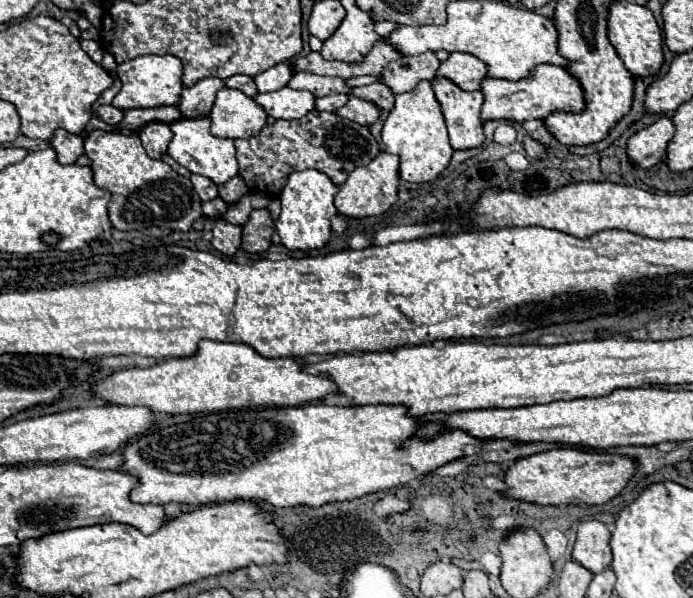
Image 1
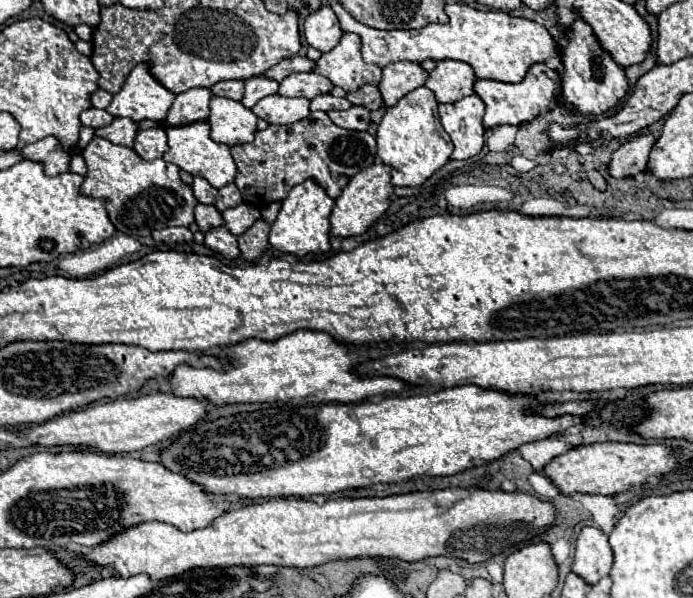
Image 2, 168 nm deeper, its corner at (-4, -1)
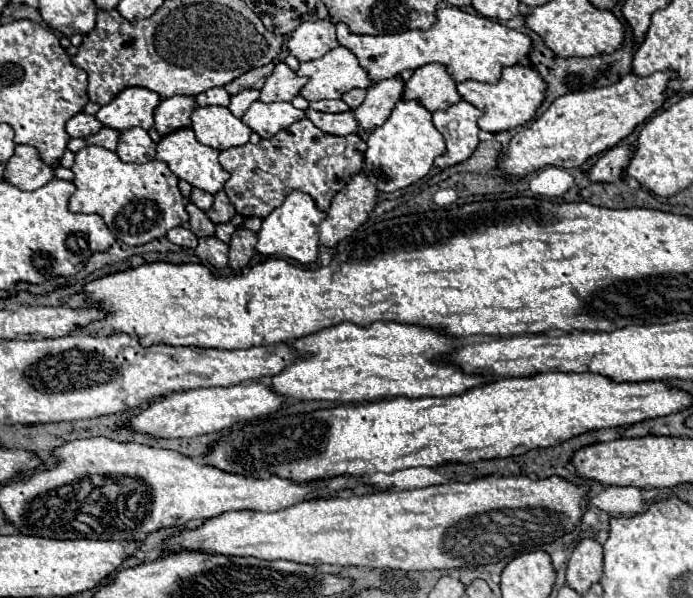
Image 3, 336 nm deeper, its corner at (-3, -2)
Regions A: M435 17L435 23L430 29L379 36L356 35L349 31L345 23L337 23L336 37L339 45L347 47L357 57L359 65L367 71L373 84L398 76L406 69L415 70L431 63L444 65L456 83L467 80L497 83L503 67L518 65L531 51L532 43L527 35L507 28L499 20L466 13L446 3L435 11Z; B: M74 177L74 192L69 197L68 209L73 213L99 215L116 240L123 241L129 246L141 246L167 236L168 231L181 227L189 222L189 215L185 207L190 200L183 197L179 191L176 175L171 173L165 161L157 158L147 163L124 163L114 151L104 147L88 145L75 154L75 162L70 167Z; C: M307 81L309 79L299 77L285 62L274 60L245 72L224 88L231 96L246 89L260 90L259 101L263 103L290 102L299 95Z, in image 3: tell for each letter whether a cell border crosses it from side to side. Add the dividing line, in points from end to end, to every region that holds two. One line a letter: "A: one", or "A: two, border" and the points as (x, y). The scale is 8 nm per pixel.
A: one
B: one
C: two, border (274, 61), (272, 71), (264, 79), (260, 90)

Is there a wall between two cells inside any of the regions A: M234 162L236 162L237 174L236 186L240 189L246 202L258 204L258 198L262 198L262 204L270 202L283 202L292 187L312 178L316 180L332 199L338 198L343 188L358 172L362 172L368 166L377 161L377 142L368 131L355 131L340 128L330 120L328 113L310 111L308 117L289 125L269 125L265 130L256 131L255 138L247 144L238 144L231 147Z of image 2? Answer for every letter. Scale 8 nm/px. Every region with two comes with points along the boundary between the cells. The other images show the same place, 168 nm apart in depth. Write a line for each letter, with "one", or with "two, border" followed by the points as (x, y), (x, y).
A: one

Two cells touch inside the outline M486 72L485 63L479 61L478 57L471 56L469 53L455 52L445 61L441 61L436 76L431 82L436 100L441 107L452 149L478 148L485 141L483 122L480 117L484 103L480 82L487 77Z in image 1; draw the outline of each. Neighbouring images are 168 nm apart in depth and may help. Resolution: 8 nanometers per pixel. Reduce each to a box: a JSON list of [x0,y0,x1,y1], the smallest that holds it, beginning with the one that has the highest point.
[[435,52,487,91],[431,77,485,150]]

